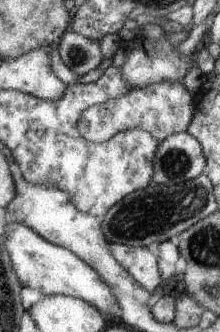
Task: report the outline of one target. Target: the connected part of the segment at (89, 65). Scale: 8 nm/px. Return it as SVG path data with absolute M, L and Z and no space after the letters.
M73 30L61 37L57 47L61 60L75 75L85 75L101 63L101 45L91 38L77 34Z

